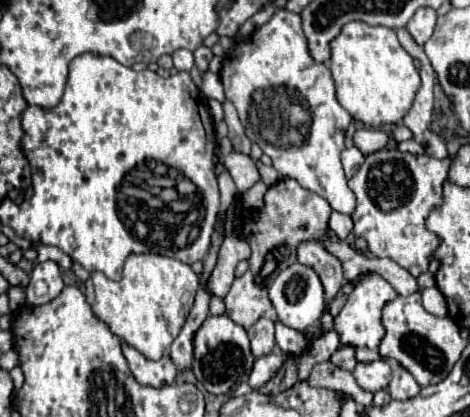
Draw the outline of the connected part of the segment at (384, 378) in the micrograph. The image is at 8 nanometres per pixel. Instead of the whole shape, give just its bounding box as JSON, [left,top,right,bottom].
[353,360,391,392]

